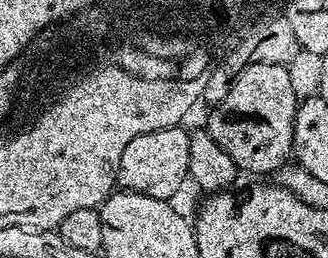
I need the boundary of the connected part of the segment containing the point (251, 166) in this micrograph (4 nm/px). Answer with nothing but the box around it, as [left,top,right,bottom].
[207,62,299,175]

